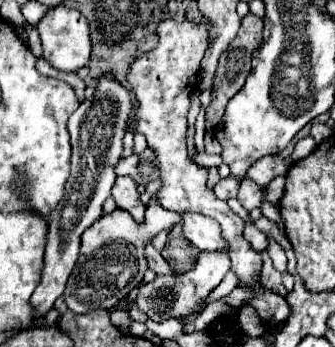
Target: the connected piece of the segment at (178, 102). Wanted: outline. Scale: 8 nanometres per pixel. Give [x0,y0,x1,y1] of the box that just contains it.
[127,17,275,325]

